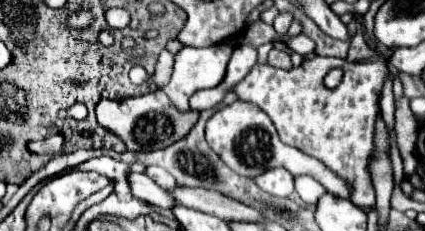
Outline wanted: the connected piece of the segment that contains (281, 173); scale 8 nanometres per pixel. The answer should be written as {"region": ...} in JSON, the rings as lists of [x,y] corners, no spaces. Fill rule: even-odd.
{"region":[[[272,168],[264,174],[260,174],[260,178],[256,178],[256,184],[272,194],[272,196],[280,196],[280,198],[286,198],[294,192],[294,176],[284,170],[284,168]]]}

